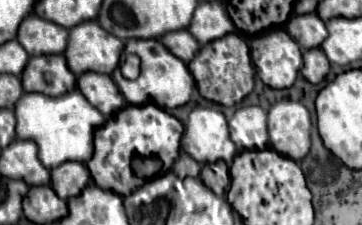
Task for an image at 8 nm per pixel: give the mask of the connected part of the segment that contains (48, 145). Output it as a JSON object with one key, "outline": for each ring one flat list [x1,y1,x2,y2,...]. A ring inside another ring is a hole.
{"outline":[[72,90,62,96,22,94,16,102,16,136,20,140,34,140,38,146,38,158,46,168,56,168,66,160,88,162,94,154,94,132,104,124,104,116,78,92]]}

